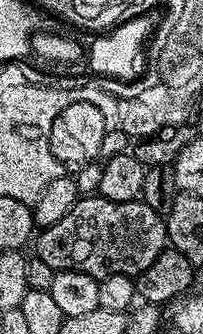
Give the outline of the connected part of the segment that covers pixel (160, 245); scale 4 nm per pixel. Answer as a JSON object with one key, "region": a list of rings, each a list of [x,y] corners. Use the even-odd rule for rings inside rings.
{"region":[[[83,196],[73,204],[73,208],[57,224],[44,226],[38,231],[34,239],[34,257],[45,260],[49,268],[56,270],[76,270],[85,272],[97,279],[108,278],[114,274],[129,274],[138,276],[157,260],[157,256],[168,249],[167,224],[164,215],[159,214],[149,204],[142,200],[134,202],[114,202],[108,198],[98,196]]]}

